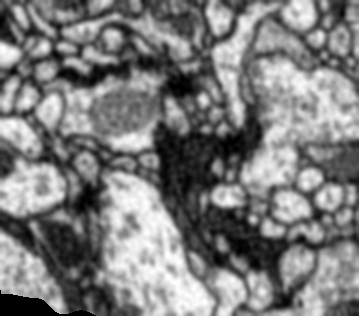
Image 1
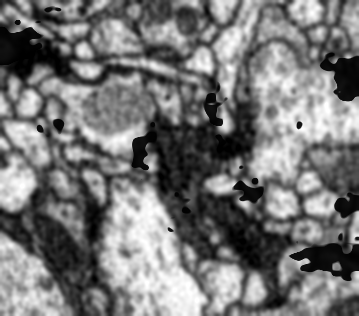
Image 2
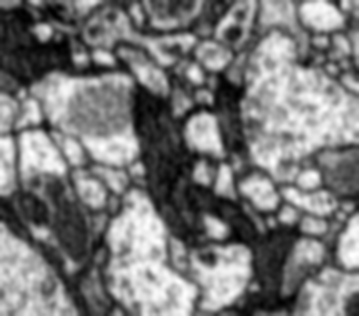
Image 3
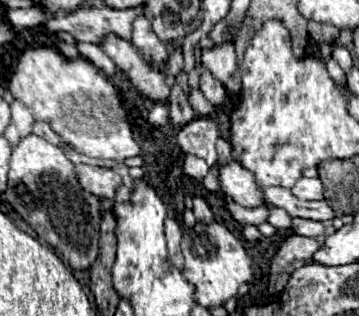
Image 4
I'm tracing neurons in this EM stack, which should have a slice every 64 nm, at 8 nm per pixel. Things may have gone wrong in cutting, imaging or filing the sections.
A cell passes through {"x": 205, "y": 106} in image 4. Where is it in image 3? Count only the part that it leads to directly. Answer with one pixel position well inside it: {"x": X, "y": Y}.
{"x": 204, "y": 98}

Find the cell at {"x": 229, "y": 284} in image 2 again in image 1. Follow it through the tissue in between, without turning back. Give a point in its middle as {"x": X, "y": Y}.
{"x": 224, "y": 282}

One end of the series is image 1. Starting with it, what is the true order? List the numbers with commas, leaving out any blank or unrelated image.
1, 2, 3, 4

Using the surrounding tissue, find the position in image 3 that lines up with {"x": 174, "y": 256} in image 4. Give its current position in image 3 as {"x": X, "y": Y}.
{"x": 174, "y": 262}

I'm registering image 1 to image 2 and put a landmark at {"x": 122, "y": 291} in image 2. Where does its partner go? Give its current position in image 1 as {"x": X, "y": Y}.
{"x": 128, "y": 291}

